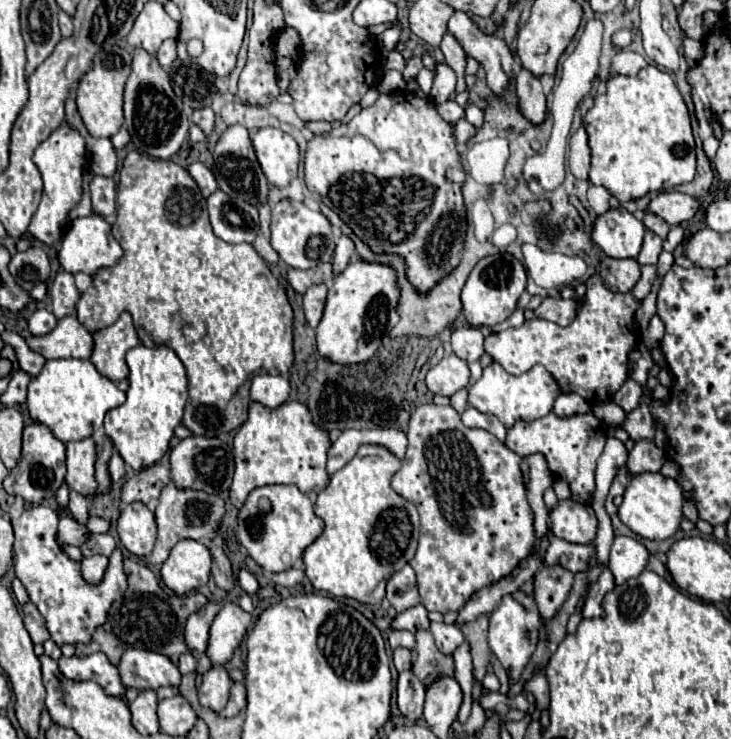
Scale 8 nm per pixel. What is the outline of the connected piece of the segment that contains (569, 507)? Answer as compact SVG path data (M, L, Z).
M560 500L550 512L552 534L566 542L590 544L596 538L596 526L598 520L594 516L594 510L574 500Z

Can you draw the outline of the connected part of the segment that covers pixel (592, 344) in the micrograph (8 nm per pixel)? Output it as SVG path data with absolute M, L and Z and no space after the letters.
M598 274L590 276L588 292L582 300L576 320L560 328L548 320L526 320L518 328L494 332L486 338L486 352L500 362L510 374L522 374L534 364L544 364L556 378L560 392L576 392L588 402L608 402L622 388L628 378L628 354L636 346L634 312L638 302L632 294L612 292L604 286Z

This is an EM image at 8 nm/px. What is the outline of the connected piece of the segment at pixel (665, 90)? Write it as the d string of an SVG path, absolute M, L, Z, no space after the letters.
M656 66L644 68L644 80L640 76L612 76L606 94L596 96L594 106L584 116L584 128L592 150L590 182L602 184L620 202L636 200L648 192L660 192L694 178L696 152L688 108L676 88L674 76L664 70L660 72Z

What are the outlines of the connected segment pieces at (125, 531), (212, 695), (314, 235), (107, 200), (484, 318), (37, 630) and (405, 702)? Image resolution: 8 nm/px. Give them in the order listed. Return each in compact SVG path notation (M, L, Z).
M142 502L128 504L116 522L122 546L134 556L148 556L156 540L156 518Z
M212 666L204 678L202 678L202 686L198 690L200 696L200 704L204 708L210 708L214 712L222 710L228 702L228 694L232 688L232 680L228 676L228 672L224 670L224 666Z
M280 200L272 208L272 248L278 252L280 260L286 262L290 268L308 270L318 264L330 262L334 254L334 234L328 218L320 210L310 210L302 202L288 202Z
M94 176L90 182L92 192L92 208L102 218L108 218L116 210L116 182L112 178Z
M508 252L486 256L474 266L462 290L462 312L468 324L474 328L500 324L516 310L516 302L524 290L526 290L526 270L520 260L516 260Z
M26 602L22 606L22 620L24 620L24 626L26 626L34 644L42 644L44 640L50 638L46 626L44 626L44 618L36 610L36 606L32 606L32 602Z
M402 672L396 688L398 688L398 708L400 708L400 712L410 722L420 720L422 708L424 708L424 684L412 672Z

